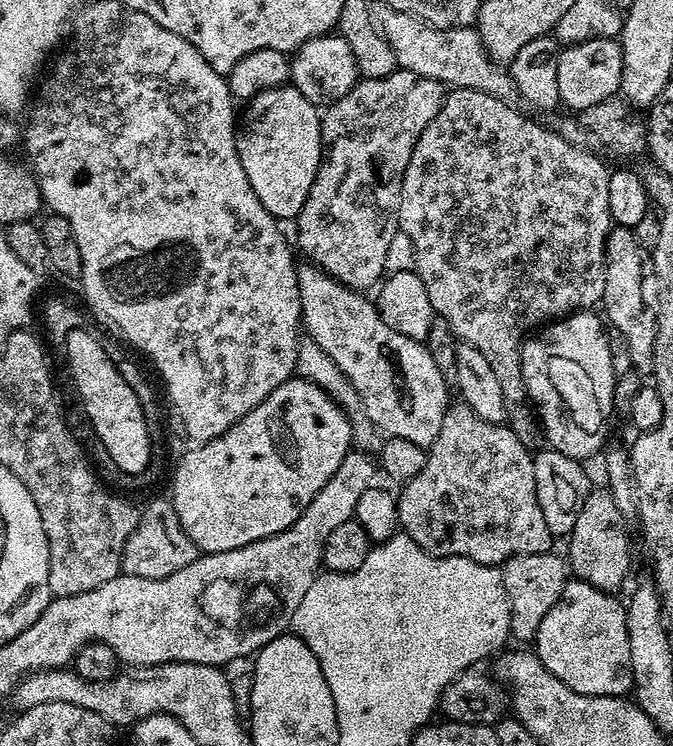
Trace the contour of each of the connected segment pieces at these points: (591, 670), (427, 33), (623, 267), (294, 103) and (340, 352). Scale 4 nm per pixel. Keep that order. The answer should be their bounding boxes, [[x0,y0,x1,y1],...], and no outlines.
[[534,579,633,697],[374,6,516,101],[602,227,656,367],[236,86,326,222],[297,262,450,448]]

